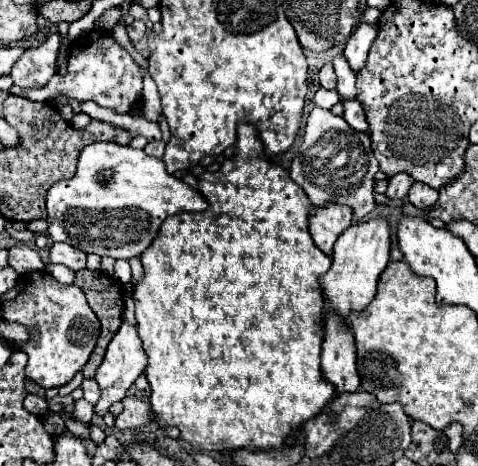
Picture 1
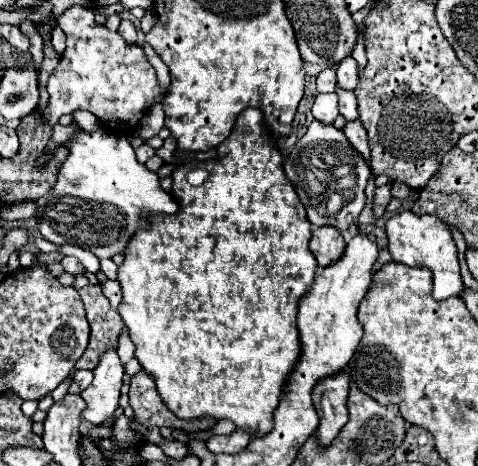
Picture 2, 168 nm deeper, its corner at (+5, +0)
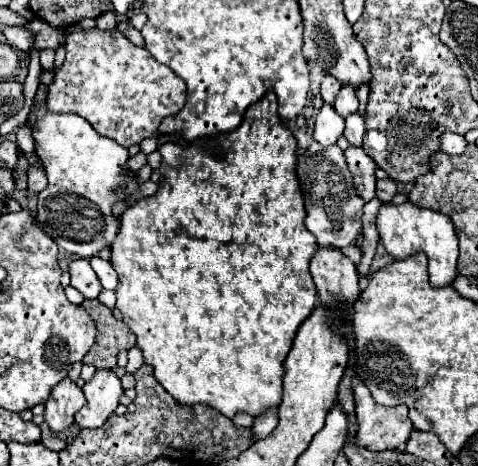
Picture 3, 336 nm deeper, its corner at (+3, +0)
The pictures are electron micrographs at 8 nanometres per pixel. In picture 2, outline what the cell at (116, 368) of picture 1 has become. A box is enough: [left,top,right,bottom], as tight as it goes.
[81,350,123,424]

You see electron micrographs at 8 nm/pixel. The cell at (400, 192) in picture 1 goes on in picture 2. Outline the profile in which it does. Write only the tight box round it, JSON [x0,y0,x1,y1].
[373,184,391,220]

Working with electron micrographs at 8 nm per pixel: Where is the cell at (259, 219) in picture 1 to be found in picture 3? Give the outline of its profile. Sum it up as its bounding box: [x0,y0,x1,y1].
[111,92,317,418]

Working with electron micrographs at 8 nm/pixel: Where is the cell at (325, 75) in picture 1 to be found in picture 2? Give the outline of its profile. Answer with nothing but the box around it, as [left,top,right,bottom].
[317,68,337,92]

